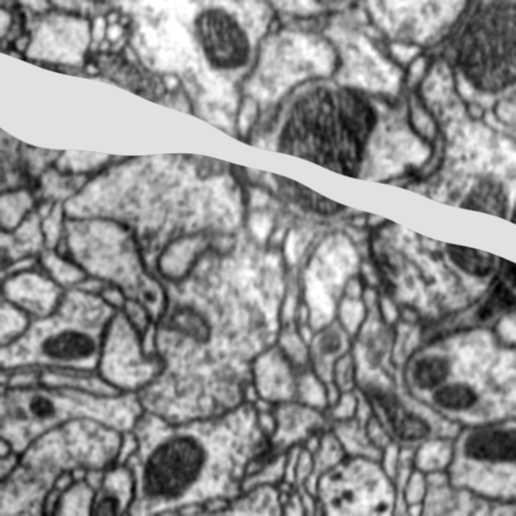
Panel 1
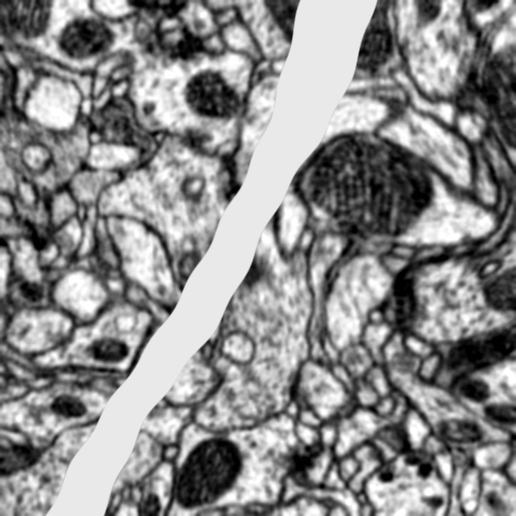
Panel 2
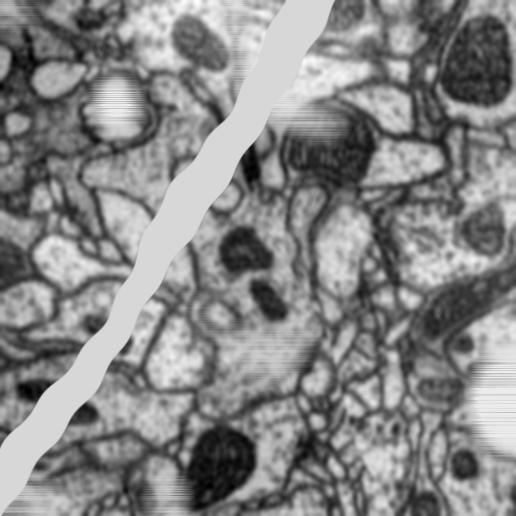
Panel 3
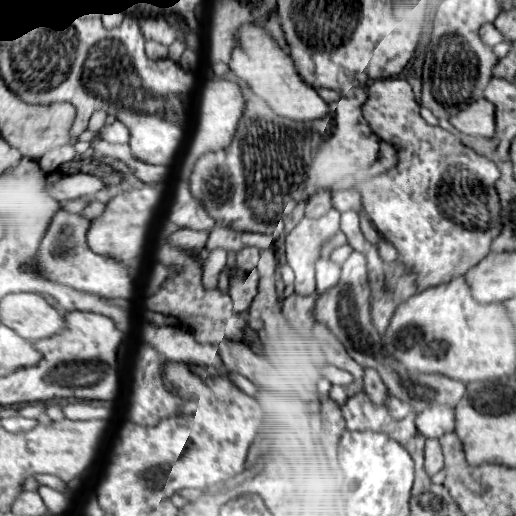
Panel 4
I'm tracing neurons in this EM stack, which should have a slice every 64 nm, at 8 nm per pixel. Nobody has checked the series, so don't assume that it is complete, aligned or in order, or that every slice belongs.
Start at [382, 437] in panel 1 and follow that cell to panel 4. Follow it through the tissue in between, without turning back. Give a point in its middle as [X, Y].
[374, 387]

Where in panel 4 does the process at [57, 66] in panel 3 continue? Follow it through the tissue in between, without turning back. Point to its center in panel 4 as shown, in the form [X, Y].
[39, 129]

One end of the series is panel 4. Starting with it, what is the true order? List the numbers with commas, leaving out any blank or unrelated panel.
4, 1, 2, 3

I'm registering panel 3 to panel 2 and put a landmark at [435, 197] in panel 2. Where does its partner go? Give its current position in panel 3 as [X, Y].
[371, 137]

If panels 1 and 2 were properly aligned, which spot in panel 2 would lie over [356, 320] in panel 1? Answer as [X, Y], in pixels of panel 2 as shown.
[375, 341]

